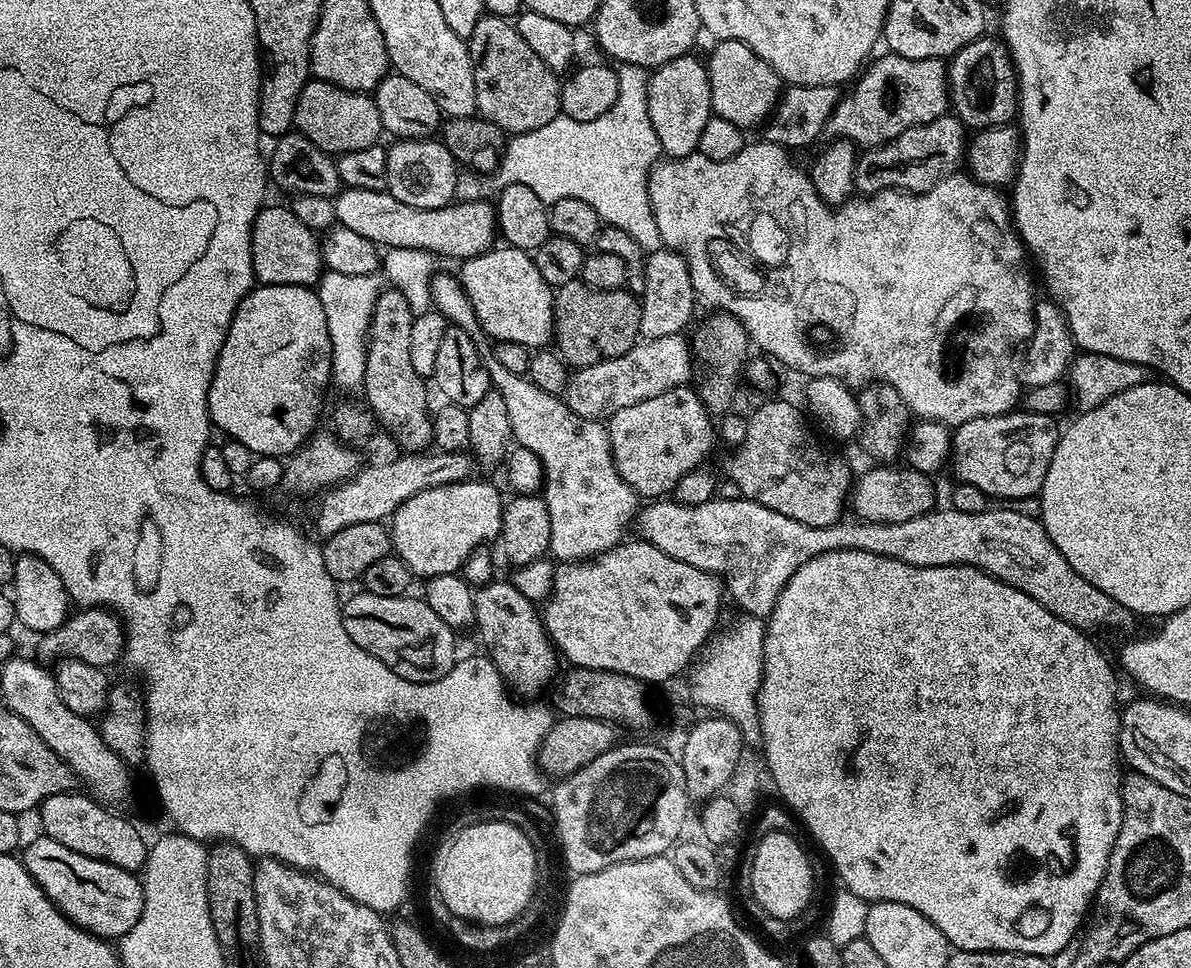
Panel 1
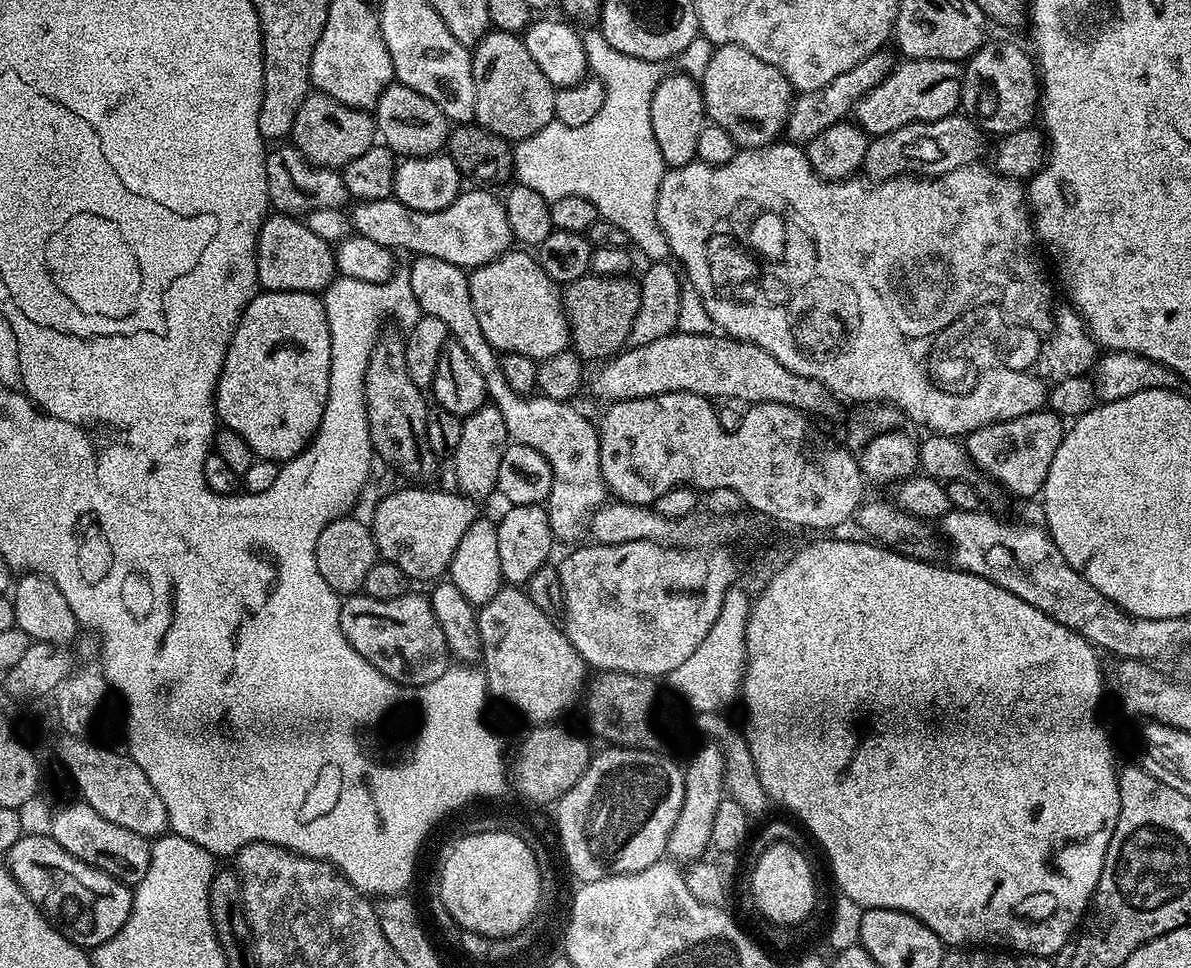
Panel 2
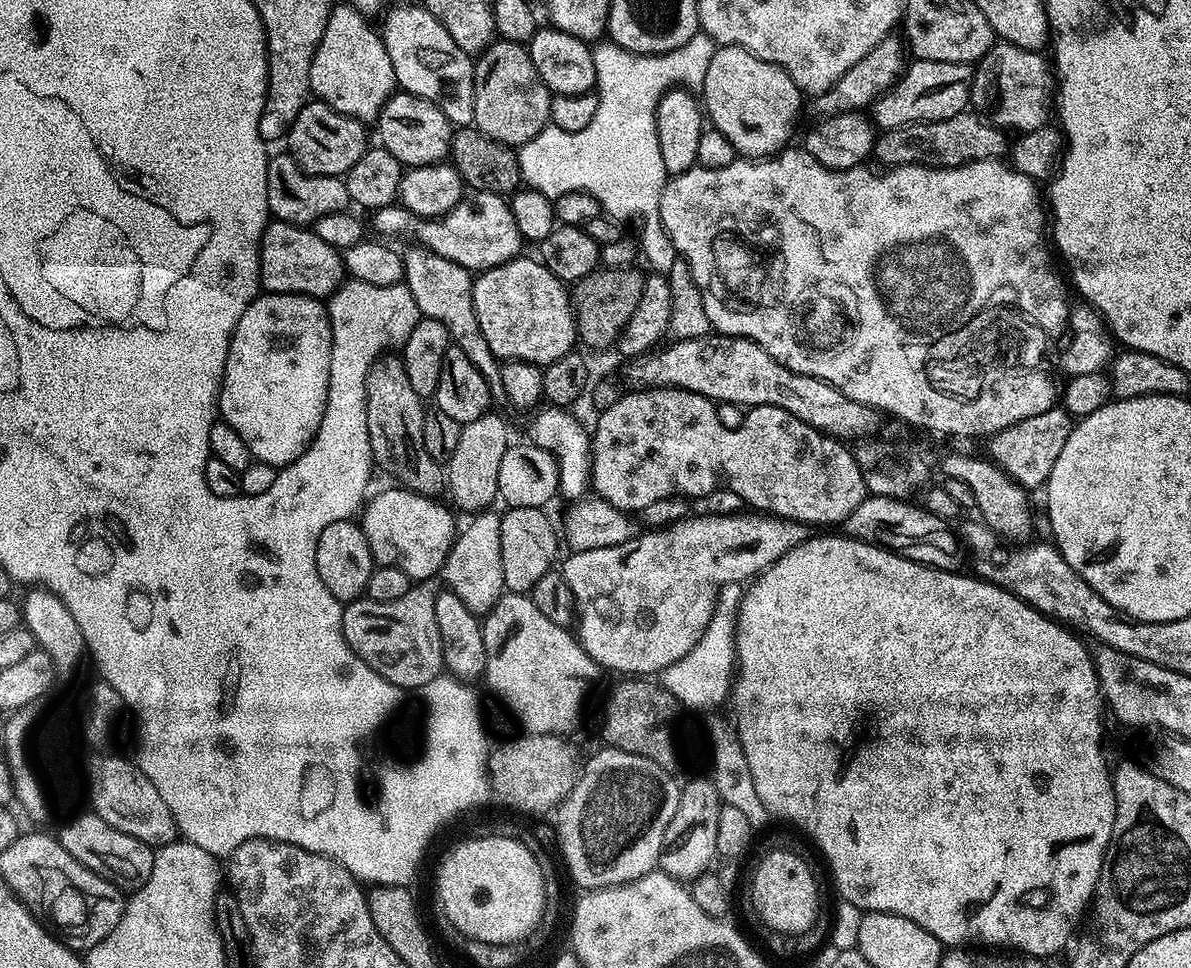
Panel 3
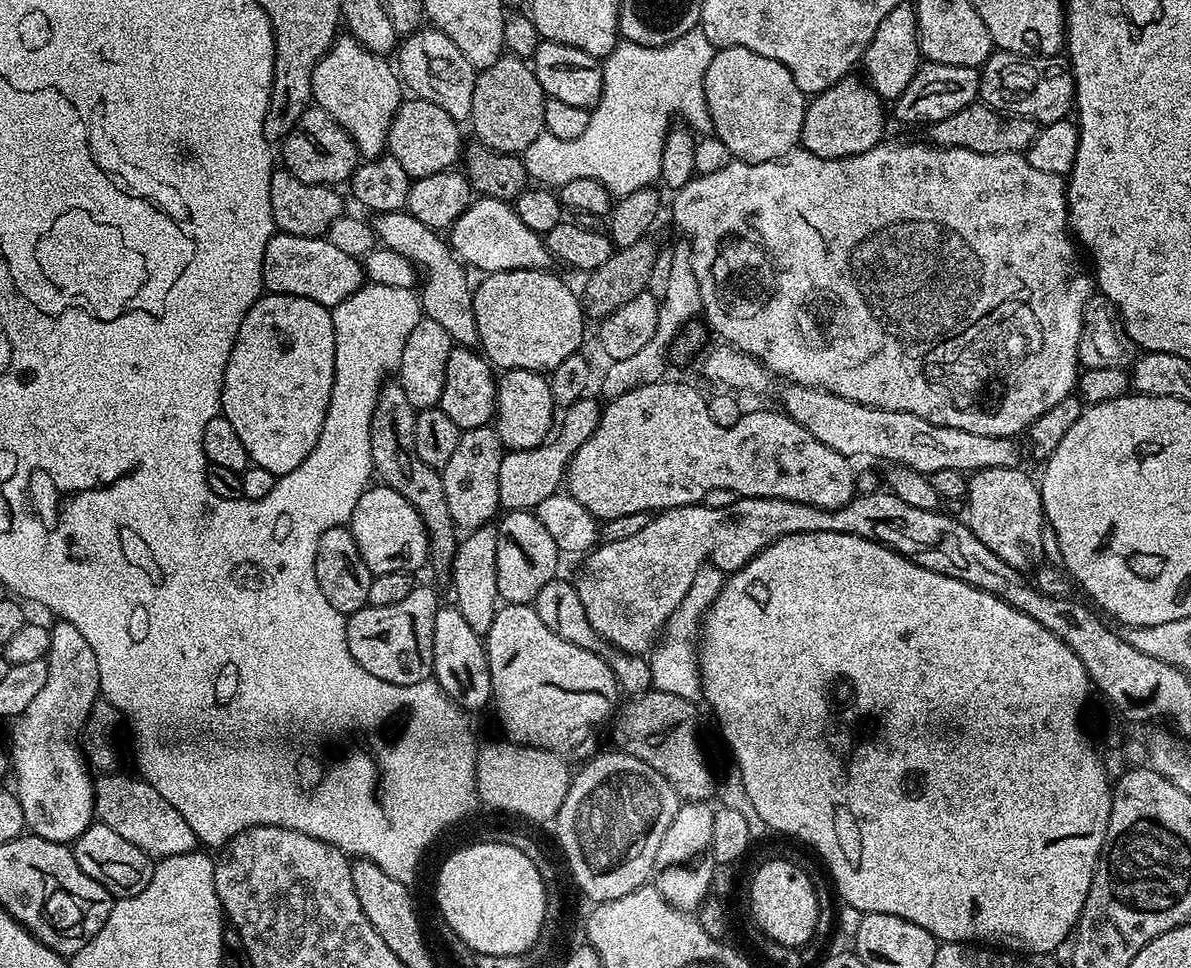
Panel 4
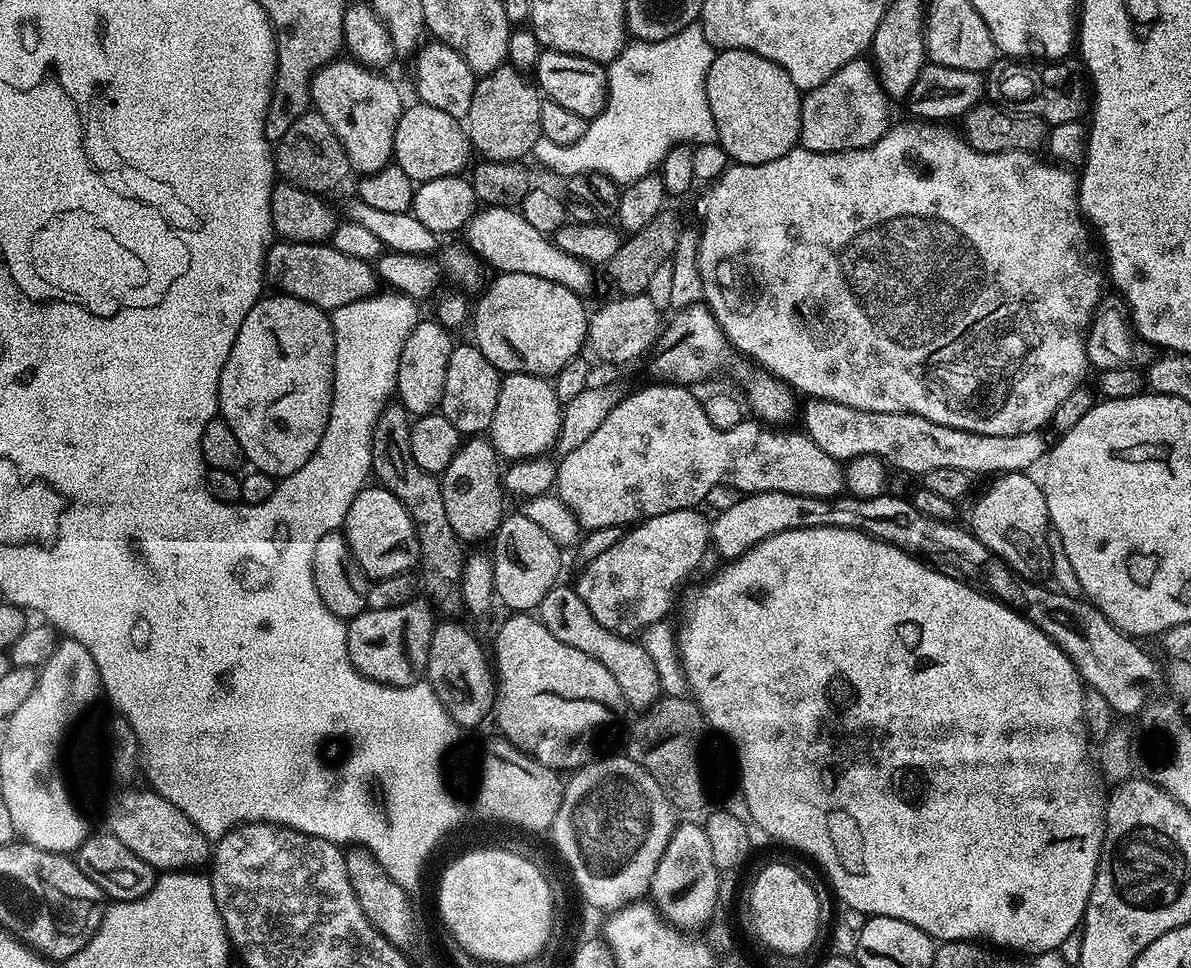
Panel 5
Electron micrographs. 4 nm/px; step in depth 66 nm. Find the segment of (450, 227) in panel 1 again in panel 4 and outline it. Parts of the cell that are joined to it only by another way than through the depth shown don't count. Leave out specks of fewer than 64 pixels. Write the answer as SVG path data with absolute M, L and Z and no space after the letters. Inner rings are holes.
M485 196L473 199L472 205L452 223L450 247L465 265L473 264L484 274L523 268L547 269L550 264L548 248L541 233L525 226L509 201Z

